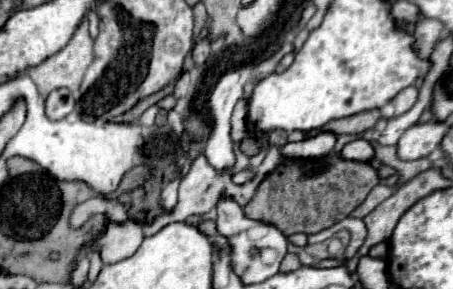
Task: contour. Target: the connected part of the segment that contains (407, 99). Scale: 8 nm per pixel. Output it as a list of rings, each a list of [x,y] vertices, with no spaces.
[[[410,87],[410,89],[404,89],[404,91],[392,101],[392,105],[402,105],[404,109],[410,109],[410,107],[416,103],[416,97],[418,97],[418,89],[416,89],[416,87]]]

